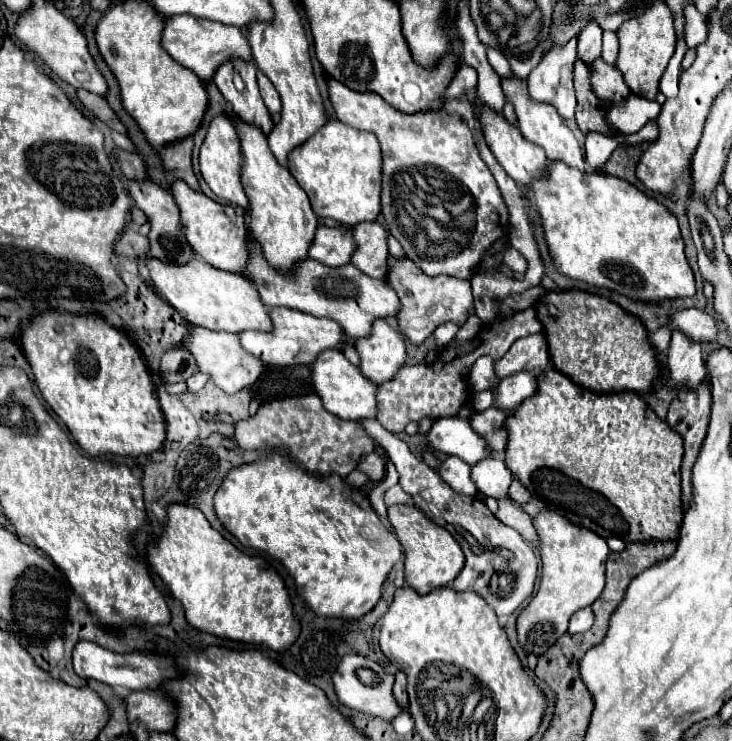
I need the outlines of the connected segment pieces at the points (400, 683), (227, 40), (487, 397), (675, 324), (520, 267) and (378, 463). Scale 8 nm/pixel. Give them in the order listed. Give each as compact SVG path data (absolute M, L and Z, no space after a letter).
M396 671L396 683L394 683L394 699L398 705L406 711L408 709L408 695L406 695L406 675L402 671Z
M174 15L164 21L162 31L162 47L168 51L168 55L178 61L180 65L192 69L202 81L210 81L222 61L240 57L240 59L252 59L252 51L246 39L244 29L236 25L224 25L210 19L200 19L194 15Z
M485 390L479 393L476 393L473 399L473 408L476 411L484 411L492 406L493 404L493 395L490 390Z
M700 309L670 311L668 327L682 331L690 341L714 341L716 339L716 319Z
M510 247L510 249L504 253L502 263L504 263L510 271L514 271L516 275L524 275L524 271L526 271L526 267L528 267L526 259L524 259L514 247Z
M368 453L368 455L360 457L356 469L366 473L372 483L380 483L386 473L386 457L380 453Z

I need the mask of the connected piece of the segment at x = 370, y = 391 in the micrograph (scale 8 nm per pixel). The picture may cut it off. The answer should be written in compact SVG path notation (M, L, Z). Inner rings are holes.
M324 349L316 357L316 361L312 363L312 385L322 399L324 409L328 409L330 413L338 413L338 417L352 421L376 417L376 385L372 385L372 381L368 381L362 371L352 365L338 349Z

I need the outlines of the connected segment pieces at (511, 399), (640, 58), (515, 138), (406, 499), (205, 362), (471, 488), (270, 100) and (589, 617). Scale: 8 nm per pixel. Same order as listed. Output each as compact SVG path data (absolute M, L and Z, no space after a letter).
M518 371L506 379L502 379L494 389L494 407L498 409L514 409L522 399L530 397L536 389L536 373Z
M656 1L646 13L626 20L617 31L619 41L618 71L622 73L624 83L632 93L638 93L644 99L656 99L660 79L668 67L670 57L676 49L676 35L672 25L672 13L666 3Z
M474 103L472 109L474 109L476 119L480 121L480 127L482 127L482 133L484 133L484 139L486 139L490 151L494 153L494 157L498 159L498 163L504 167L504 171L506 171L518 185L528 185L534 177L538 177L538 175L544 171L544 167L548 165L548 157L546 157L544 149L538 147L538 145L534 145L534 143L530 143L530 141L526 141L526 139L522 137L520 129L518 129L516 125L512 125L512 123L504 117L504 113L494 111L494 109L490 109L488 105L484 105L484 103Z
M396 485L396 487L392 487L392 489L386 491L384 503L386 503L386 507L396 505L396 503L412 503L412 497L410 497L408 493L404 493L404 489L400 489L400 487Z
M188 323L188 333L182 341L182 347L186 347L190 353L194 353L196 361L198 361L198 369L206 375L212 377L212 381L224 389L226 393L236 393L242 387L250 387L260 373L264 371L264 363L258 361L254 355L246 353L240 347L240 341L234 333L226 333L226 331L212 331L208 327L200 327L200 325L192 325Z
M446 457L442 463L440 463L440 469L438 469L438 475L440 479L450 487L454 489L456 493L462 493L462 495L476 495L476 485L472 483L470 479L470 465L466 465L462 459L458 457Z
M258 71L258 87L260 87L262 99L264 99L266 107L268 107L268 111L270 111L272 115L278 115L278 113L280 113L280 107L282 107L280 95L278 95L276 87L272 85L272 81L270 81L264 73L260 73L260 71Z
M584 607L580 611L576 611L570 619L570 627L568 627L568 633L570 635L576 635L576 633L584 633L592 627L594 623L594 615L592 615L592 609L590 607Z

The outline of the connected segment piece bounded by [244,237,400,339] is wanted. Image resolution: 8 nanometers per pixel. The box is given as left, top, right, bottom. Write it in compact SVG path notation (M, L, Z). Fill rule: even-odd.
M254 237L246 239L246 247L250 257L244 275L254 283L266 307L290 307L314 317L332 319L352 339L370 335L370 325L374 319L394 317L400 307L398 295L382 279L372 279L350 263L342 267L328 267L314 259L300 259L290 273L284 273L264 259L262 245Z

